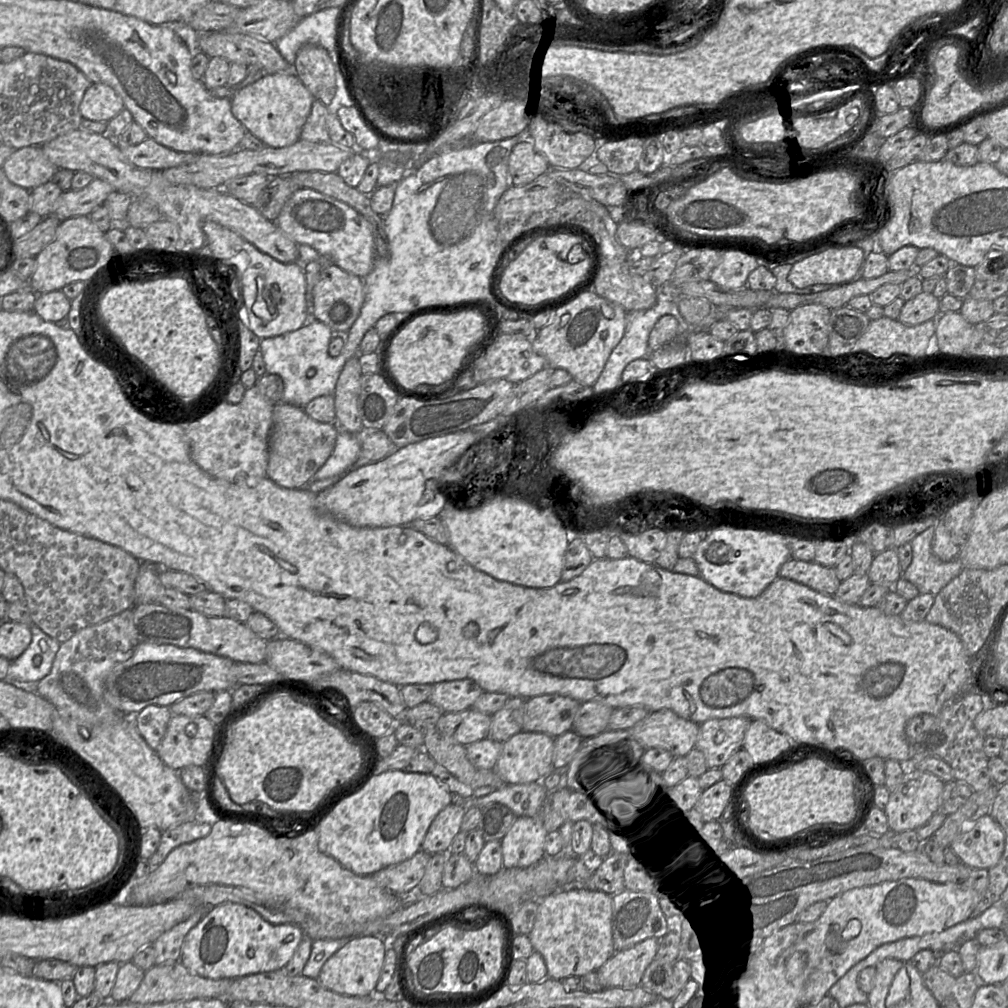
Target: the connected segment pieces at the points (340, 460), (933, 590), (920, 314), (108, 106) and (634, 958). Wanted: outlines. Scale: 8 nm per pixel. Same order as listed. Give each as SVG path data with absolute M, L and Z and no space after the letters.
M339 430L335 446L325 464L314 474L312 481L342 475L357 461L360 444L357 434Z
M935 526L916 536L911 542L912 562L902 577L914 584L921 594L936 596L963 570L959 558L948 562L939 560L932 552Z
M923 291L905 301L898 320L908 326L915 326L937 318L940 314L939 302L940 299L932 293Z
M91 83L79 106L84 119L104 122L109 122L124 108L121 96L103 83Z
M675 933L655 936L621 951L617 951L599 968L599 983L602 986L634 987L640 984L642 976L653 961L660 944L673 943Z

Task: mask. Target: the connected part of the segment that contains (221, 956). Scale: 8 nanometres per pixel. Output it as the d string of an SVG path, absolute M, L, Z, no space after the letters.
M222 903L220 905L216 905L213 907L207 907L207 911L203 918L199 921L199 923L194 926L184 938L181 956L179 961L183 964L183 966L191 973L197 974L201 977L209 978L209 979L236 979L244 976L257 974L257 973L266 973L272 972L276 970L283 970L286 964L289 962L291 957L293 956L295 950L298 945L304 938L304 932L301 927L295 924L271 924L266 921L258 912L254 909L245 906L243 904L238 903Z

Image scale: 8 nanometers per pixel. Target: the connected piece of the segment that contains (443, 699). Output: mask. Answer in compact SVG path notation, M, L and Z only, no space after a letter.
M471 679L443 681L432 685L429 701L443 713L472 708L484 690Z

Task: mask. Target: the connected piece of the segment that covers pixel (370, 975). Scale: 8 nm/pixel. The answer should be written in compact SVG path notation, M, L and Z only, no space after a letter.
M357 936L351 938L323 965L317 980L325 988L350 997L373 995L384 966L385 953L390 938L381 936Z

